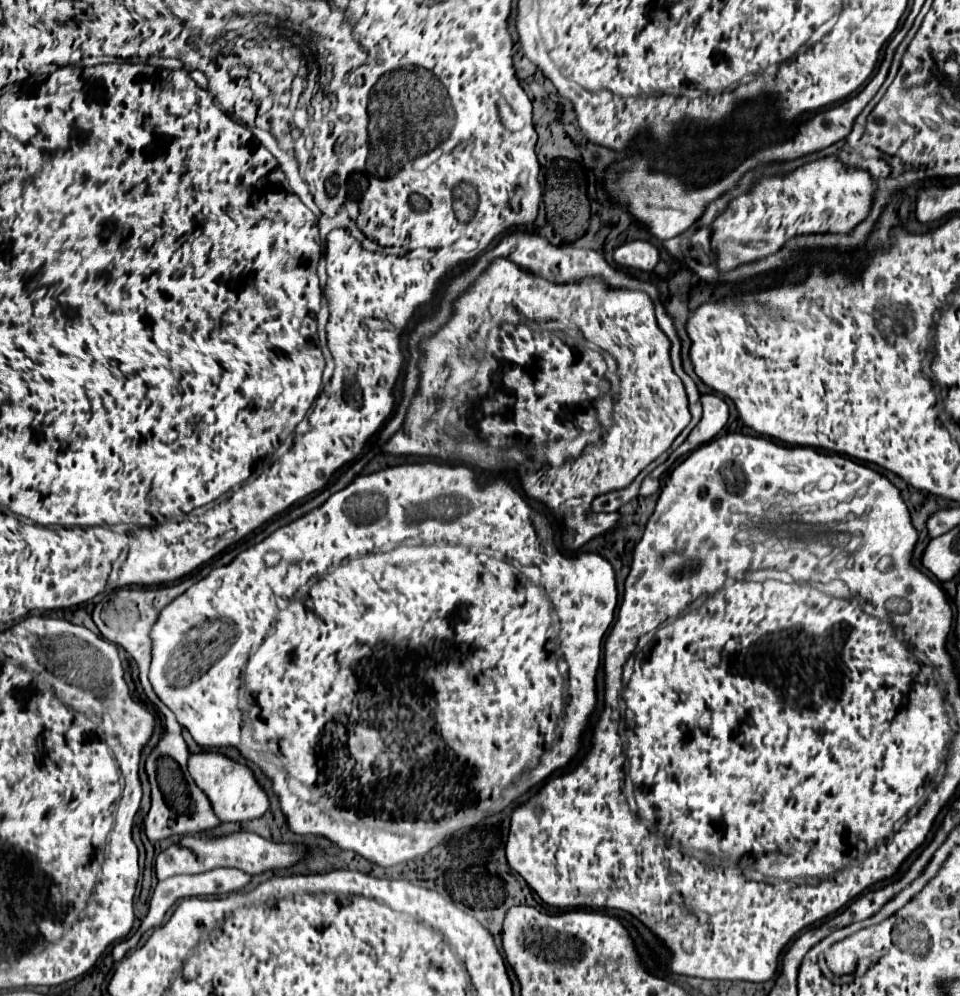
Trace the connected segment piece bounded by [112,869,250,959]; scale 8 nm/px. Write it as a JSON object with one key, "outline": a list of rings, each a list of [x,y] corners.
{"outline":[[[216,869],[216,871],[208,871],[208,873],[196,873],[196,875],[174,875],[174,877],[168,877],[166,881],[160,881],[152,893],[152,899],[150,899],[150,909],[148,909],[148,915],[146,919],[142,921],[142,925],[138,927],[138,931],[130,937],[126,937],[124,941],[116,943],[114,949],[112,949],[112,957],[114,959],[122,959],[130,949],[134,949],[140,941],[140,937],[162,923],[166,911],[178,901],[178,899],[184,899],[184,897],[206,897],[206,895],[226,895],[226,893],[234,893],[238,889],[242,889],[244,885],[248,885],[250,881],[250,875],[244,873],[244,871],[236,871],[236,869]]]}

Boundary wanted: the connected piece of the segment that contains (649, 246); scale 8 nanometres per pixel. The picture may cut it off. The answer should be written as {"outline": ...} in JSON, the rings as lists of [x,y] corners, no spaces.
{"outline":[[[634,240],[614,251],[614,261],[624,269],[652,271],[660,261],[660,251],[649,240]]]}

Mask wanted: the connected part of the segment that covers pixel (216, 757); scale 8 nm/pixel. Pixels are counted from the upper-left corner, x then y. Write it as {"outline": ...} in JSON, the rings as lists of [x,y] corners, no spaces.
{"outline":[[[202,751],[188,759],[188,771],[190,771],[192,779],[196,781],[196,785],[206,793],[208,801],[212,803],[214,815],[220,821],[242,823],[242,821],[258,819],[266,813],[268,797],[262,791],[262,787],[254,781],[254,775],[246,765],[234,763],[232,759],[228,759],[220,753],[214,753],[214,751]]]}

